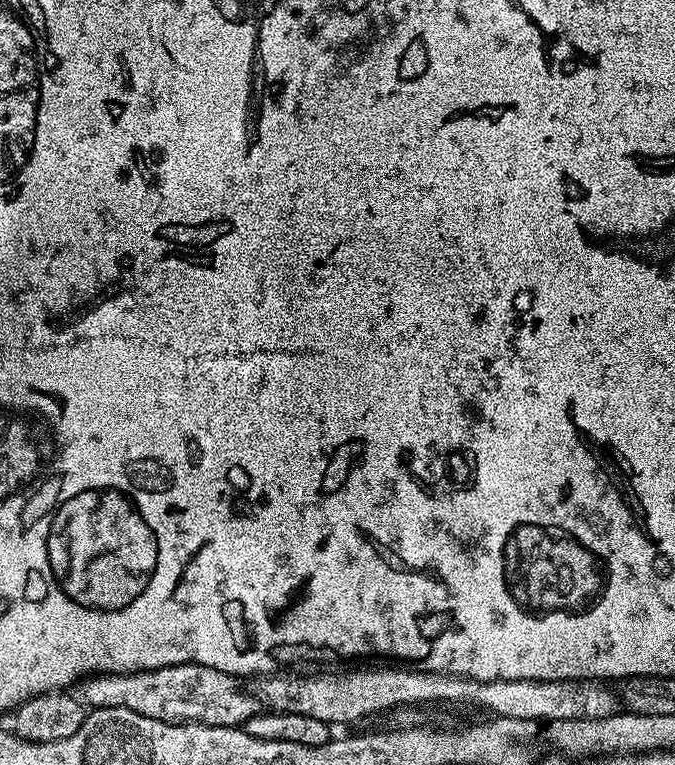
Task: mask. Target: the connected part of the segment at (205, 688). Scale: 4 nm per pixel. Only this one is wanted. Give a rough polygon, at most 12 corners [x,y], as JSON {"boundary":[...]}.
{"boundary":[[214,666],[87,677],[89,709],[238,728],[262,710]]}

